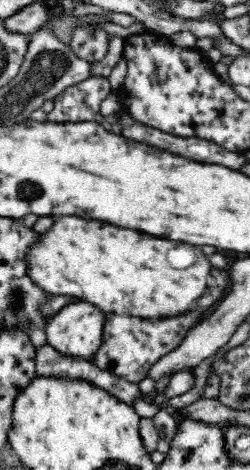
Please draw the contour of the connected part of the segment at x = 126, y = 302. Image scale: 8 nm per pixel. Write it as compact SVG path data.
M71 215L55 219L53 227L45 235L41 235L39 243L35 242L28 249L26 264L34 284L47 294L71 295L77 301L96 305L104 314L115 313L152 321L173 319L185 313L192 313L207 293L208 279L211 277L211 265L199 247L155 239L139 231L115 227L97 219L79 219Z

